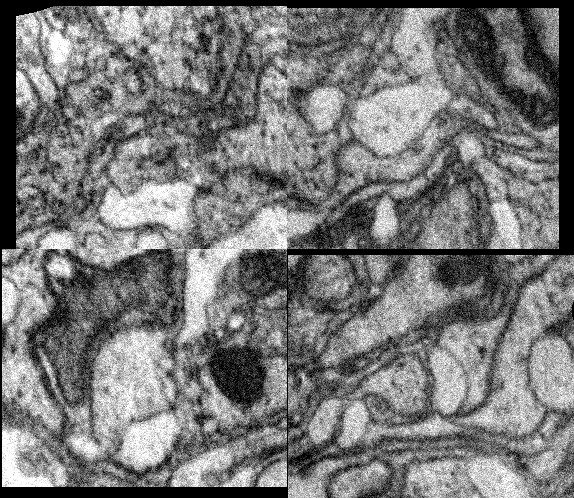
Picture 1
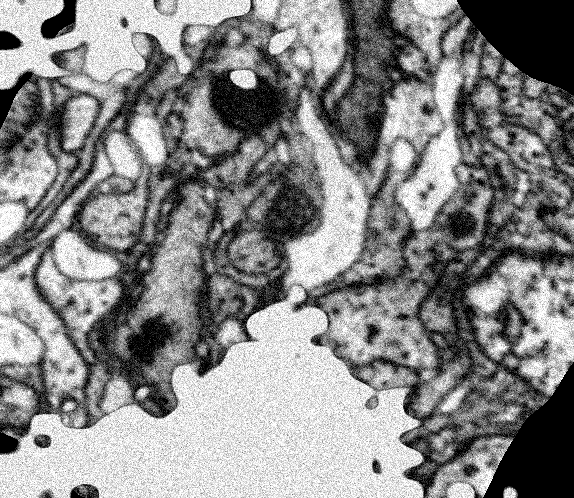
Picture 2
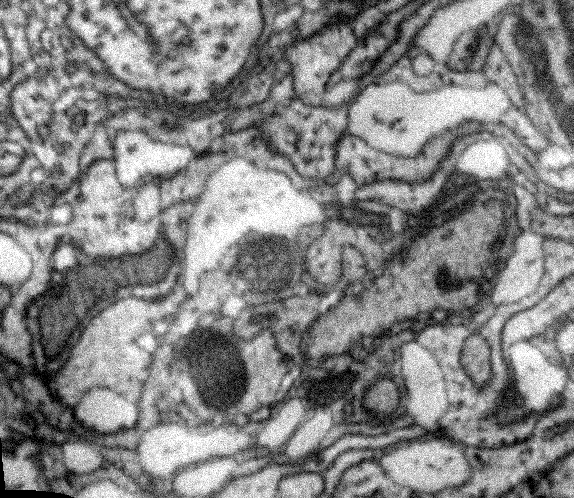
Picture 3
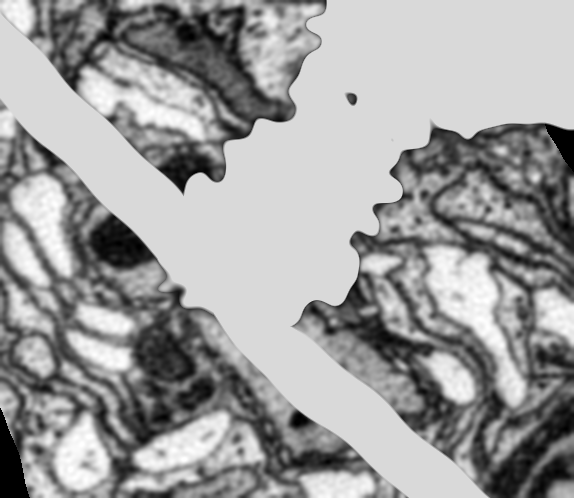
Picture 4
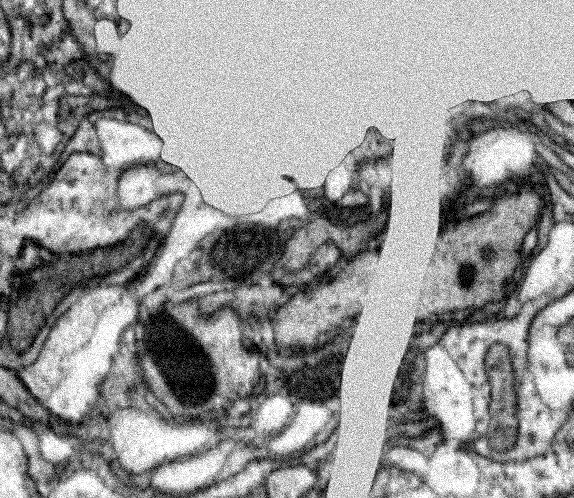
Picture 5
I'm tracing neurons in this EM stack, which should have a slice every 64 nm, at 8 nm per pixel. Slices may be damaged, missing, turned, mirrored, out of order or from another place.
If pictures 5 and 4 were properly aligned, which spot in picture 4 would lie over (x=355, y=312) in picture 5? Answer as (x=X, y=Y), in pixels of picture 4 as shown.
(x=245, y=376)

